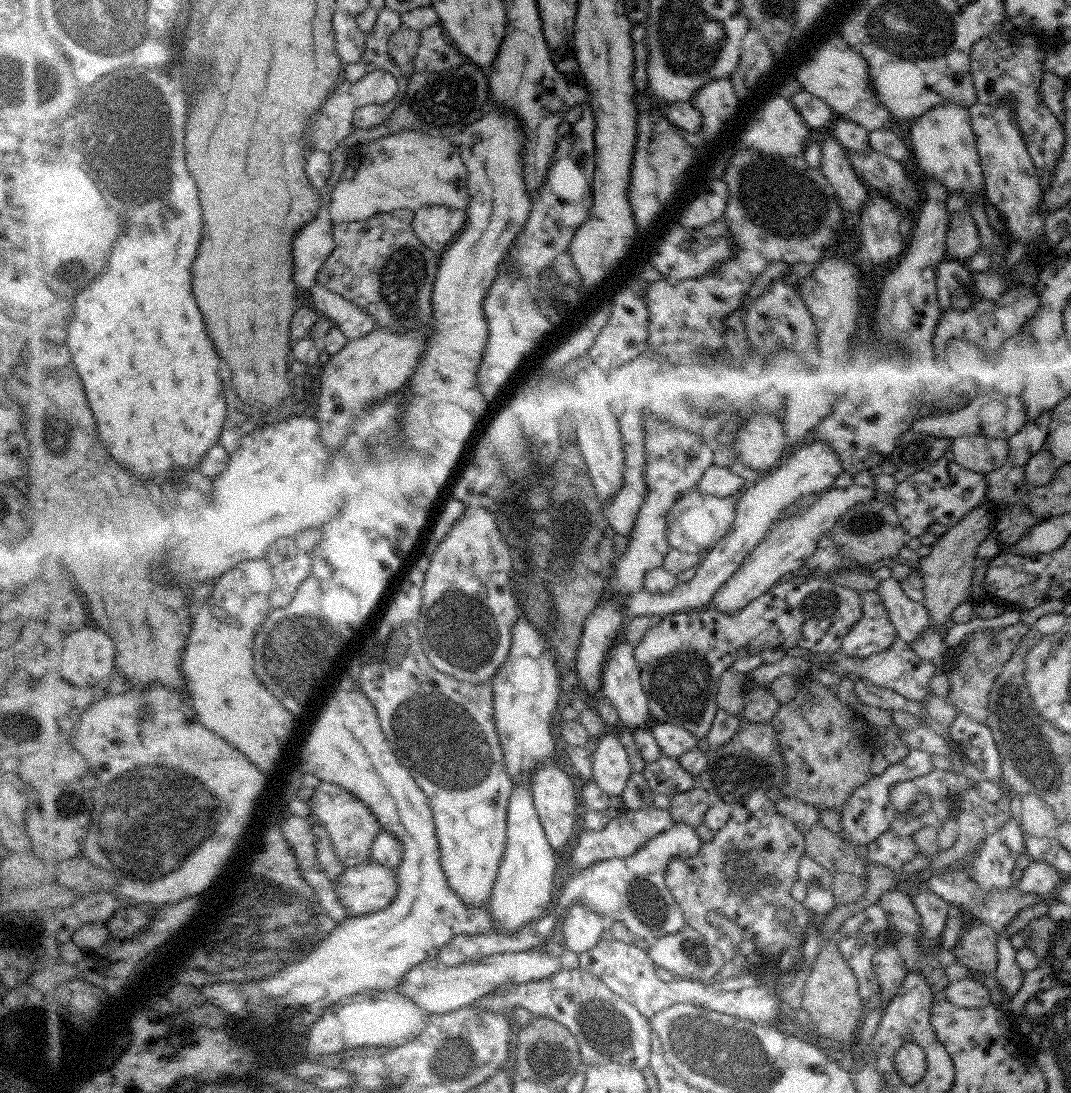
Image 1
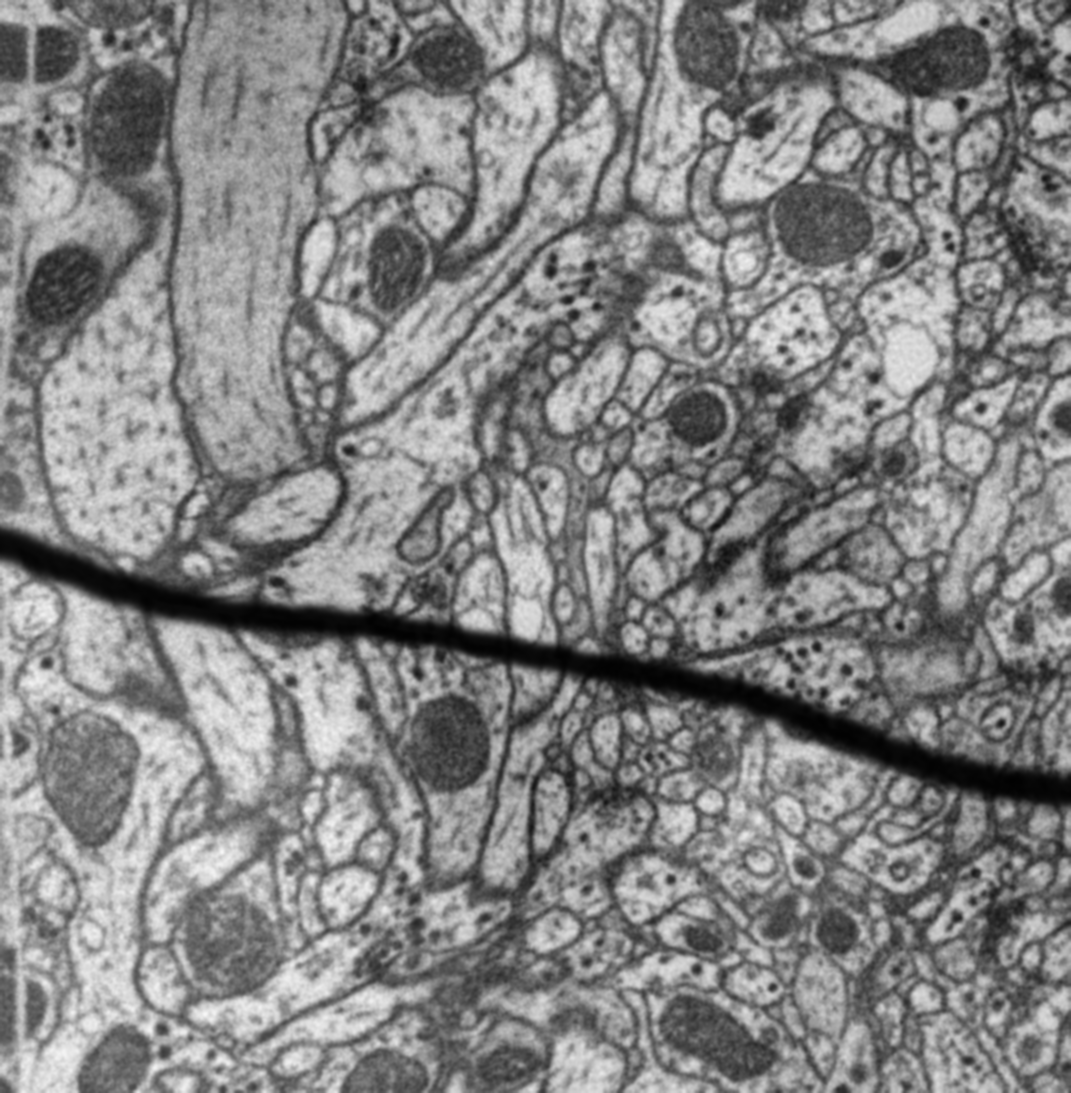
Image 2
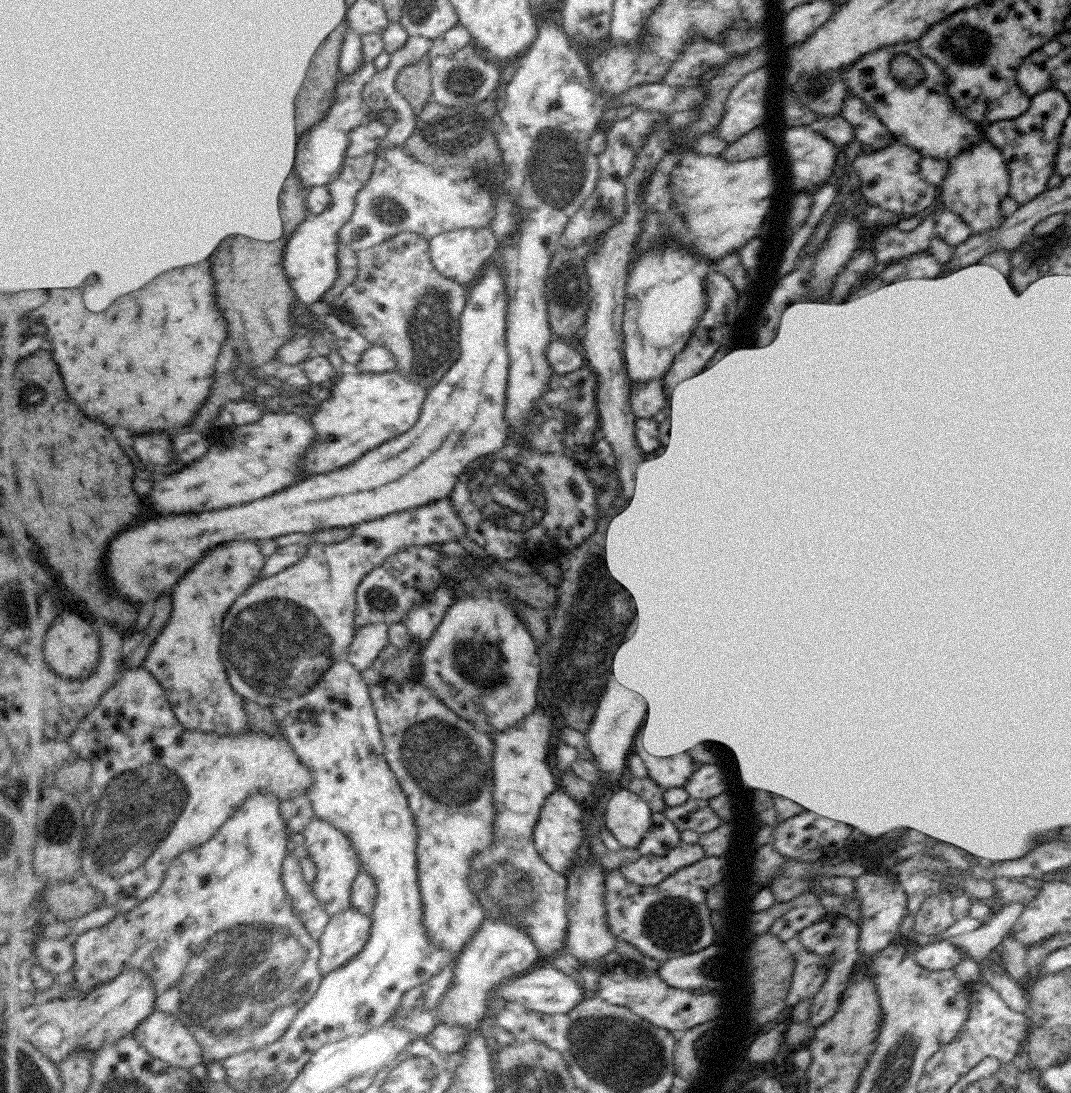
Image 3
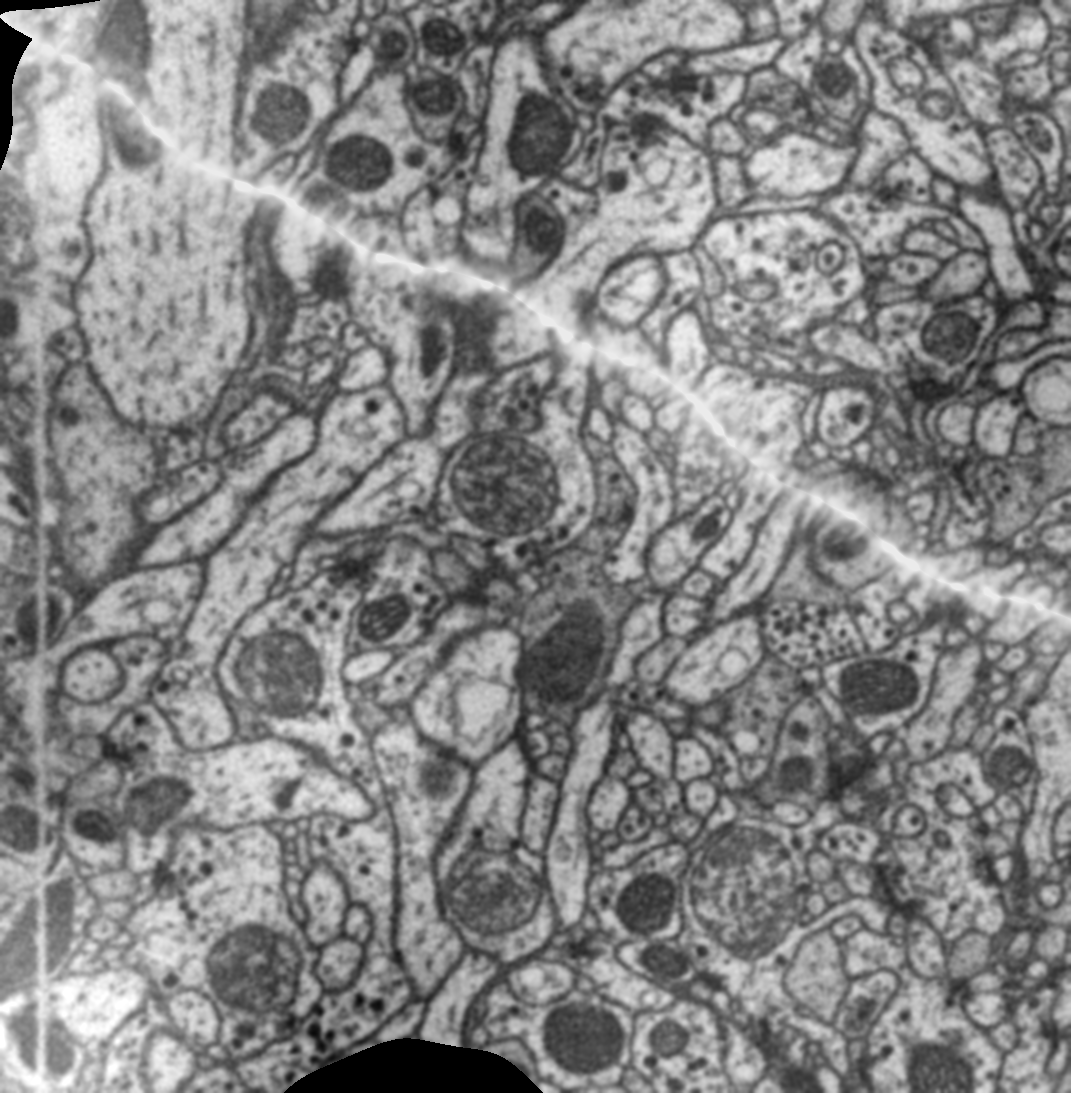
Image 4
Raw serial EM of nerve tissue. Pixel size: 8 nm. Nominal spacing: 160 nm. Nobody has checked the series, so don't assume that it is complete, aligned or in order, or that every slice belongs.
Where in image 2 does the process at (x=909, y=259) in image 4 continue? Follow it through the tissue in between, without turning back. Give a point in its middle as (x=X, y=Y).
(x=982, y=281)

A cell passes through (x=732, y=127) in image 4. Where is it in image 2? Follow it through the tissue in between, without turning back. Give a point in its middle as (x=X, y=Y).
(x=712, y=220)

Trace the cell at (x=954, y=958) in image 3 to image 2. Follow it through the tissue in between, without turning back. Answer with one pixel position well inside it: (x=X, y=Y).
(x=924, y=998)

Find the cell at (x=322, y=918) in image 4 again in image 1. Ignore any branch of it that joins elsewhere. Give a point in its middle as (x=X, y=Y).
(x=350, y=821)

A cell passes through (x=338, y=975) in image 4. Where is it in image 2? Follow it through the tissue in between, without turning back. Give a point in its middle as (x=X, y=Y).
(x=345, y=895)

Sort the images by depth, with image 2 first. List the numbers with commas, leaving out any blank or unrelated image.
2, 1, 3, 4

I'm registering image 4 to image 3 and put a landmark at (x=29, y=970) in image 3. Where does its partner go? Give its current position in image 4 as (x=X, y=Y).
(x=57, y=937)

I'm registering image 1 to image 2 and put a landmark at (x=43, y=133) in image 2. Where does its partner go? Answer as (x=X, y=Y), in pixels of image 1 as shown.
(x=45, y=153)

